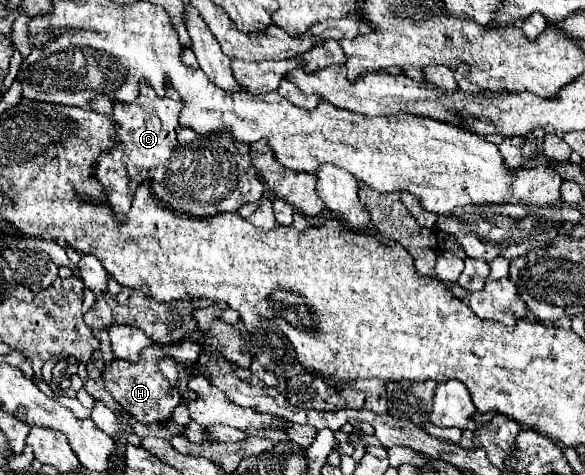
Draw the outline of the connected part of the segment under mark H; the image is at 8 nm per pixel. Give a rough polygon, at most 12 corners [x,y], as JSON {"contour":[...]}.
{"contour":[[149,346],[137,364],[113,360],[107,392],[139,422],[169,422],[179,392],[157,368],[187,368],[201,346]]}

